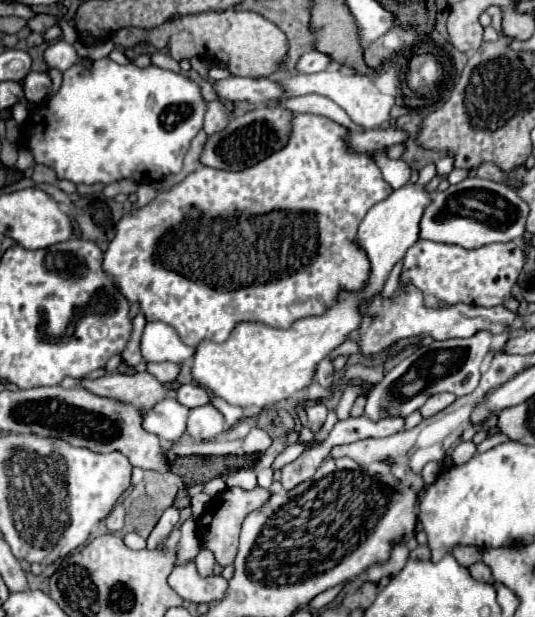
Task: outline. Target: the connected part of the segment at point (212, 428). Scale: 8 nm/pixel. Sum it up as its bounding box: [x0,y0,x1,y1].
[187,405,225,439]

